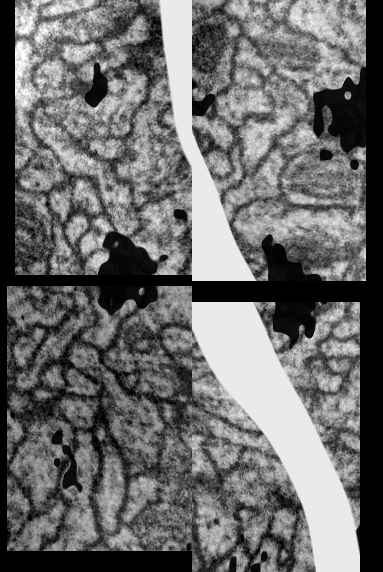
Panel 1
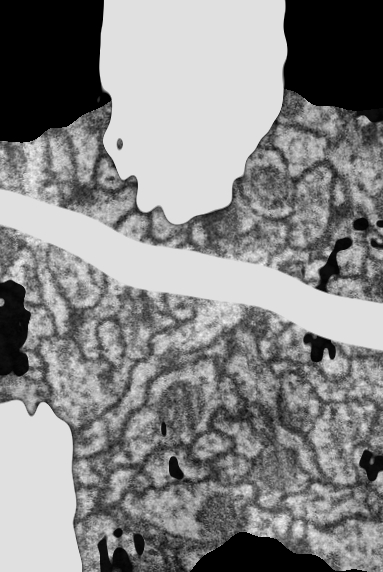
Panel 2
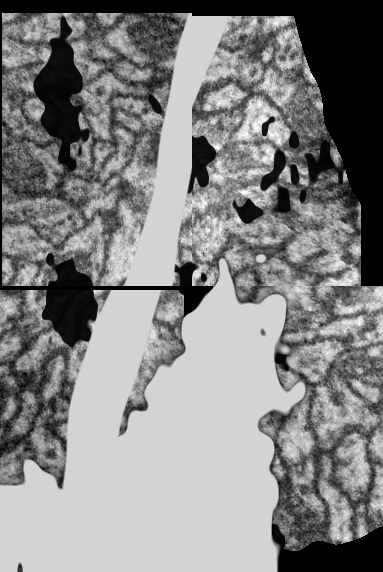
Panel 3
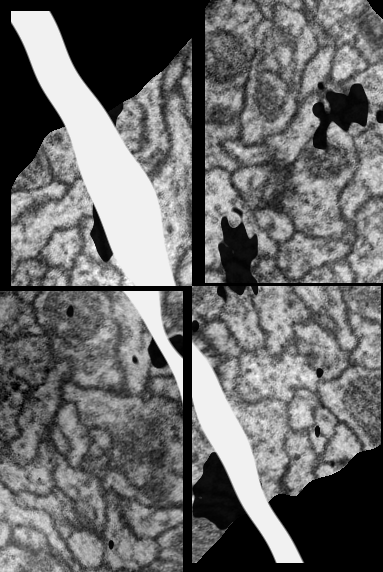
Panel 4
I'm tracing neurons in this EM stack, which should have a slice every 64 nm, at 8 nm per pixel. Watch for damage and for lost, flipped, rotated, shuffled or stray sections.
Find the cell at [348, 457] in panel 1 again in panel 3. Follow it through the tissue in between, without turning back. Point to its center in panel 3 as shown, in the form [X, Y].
[367, 387]

